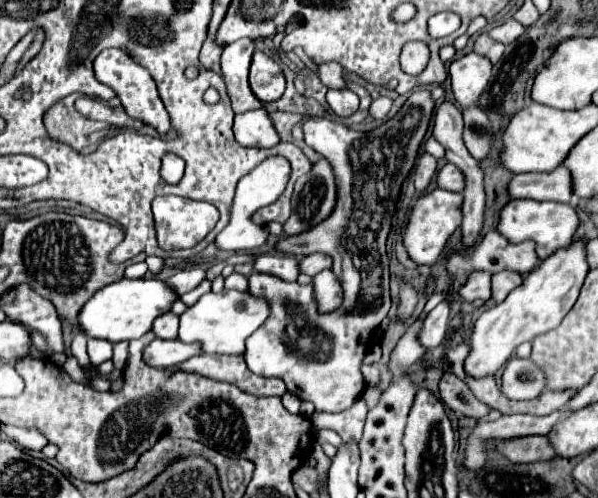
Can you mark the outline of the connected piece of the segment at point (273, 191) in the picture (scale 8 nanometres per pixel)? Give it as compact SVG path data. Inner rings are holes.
M271 156L256 166L256 170L252 170L240 179L236 187L232 208L230 208L230 222L214 240L214 246L218 250L250 251L266 242L266 228L264 226L256 226L251 221L251 211L274 203L285 190L290 173L291 166L286 158ZM256 174L262 174L262 180L258 180Z

